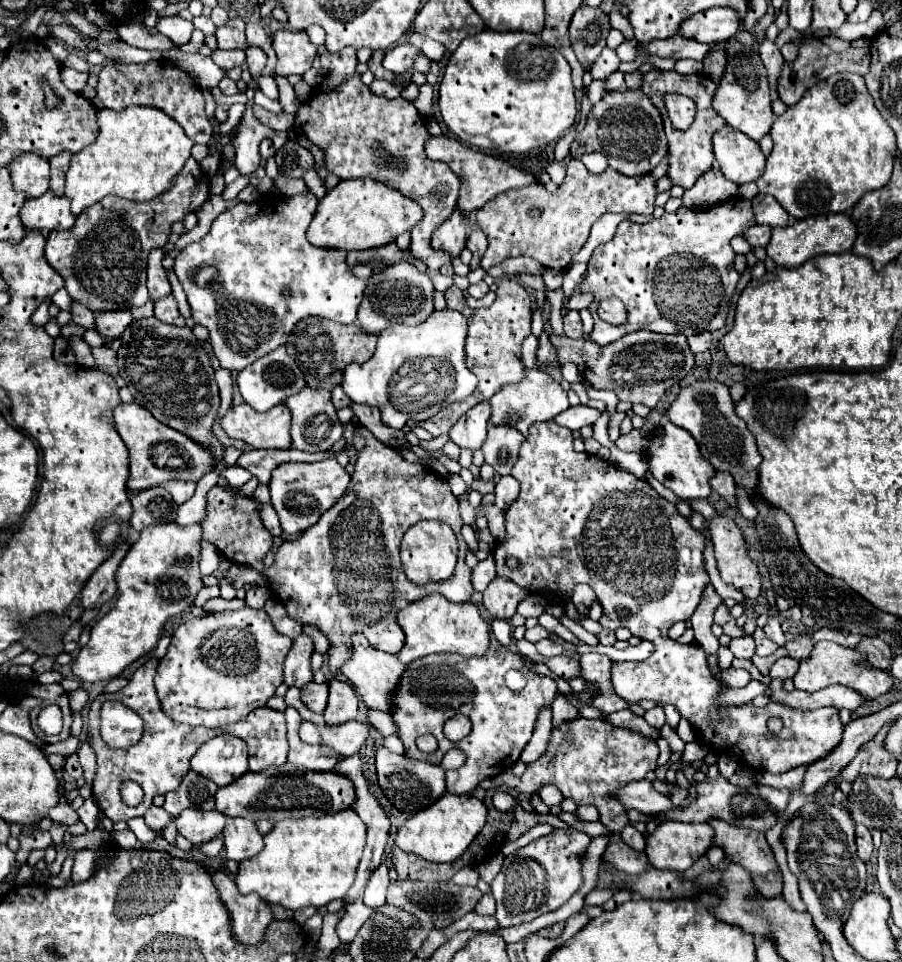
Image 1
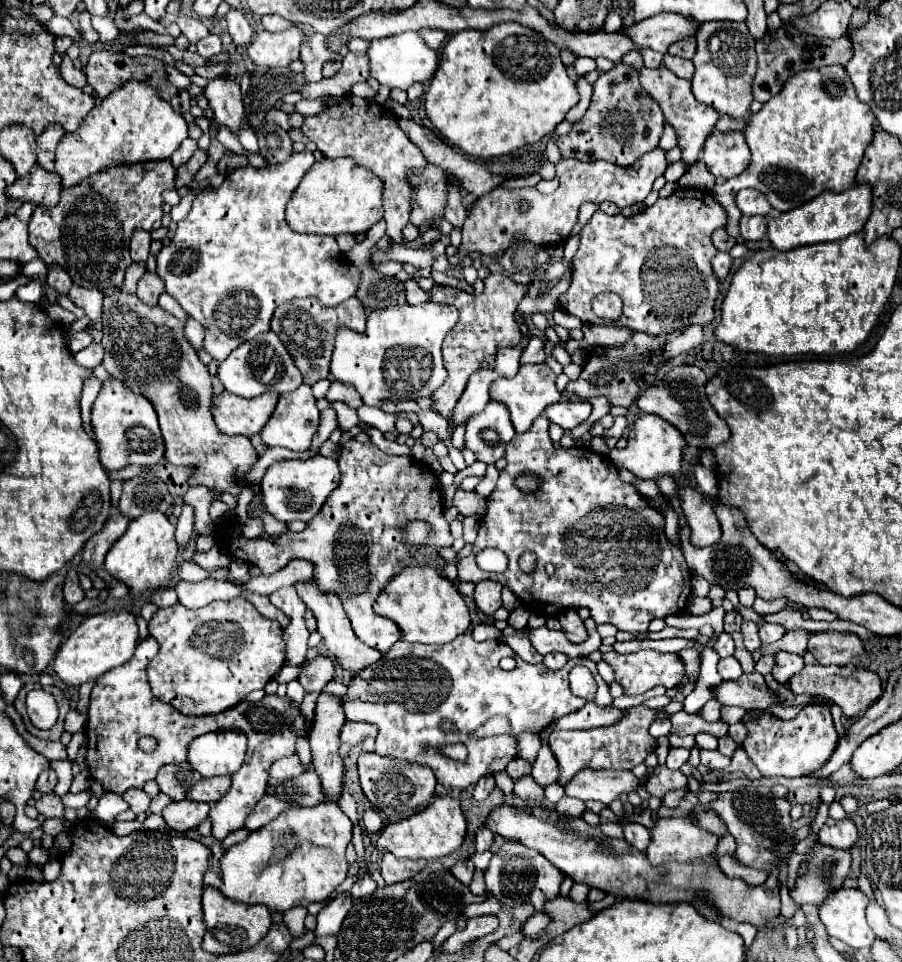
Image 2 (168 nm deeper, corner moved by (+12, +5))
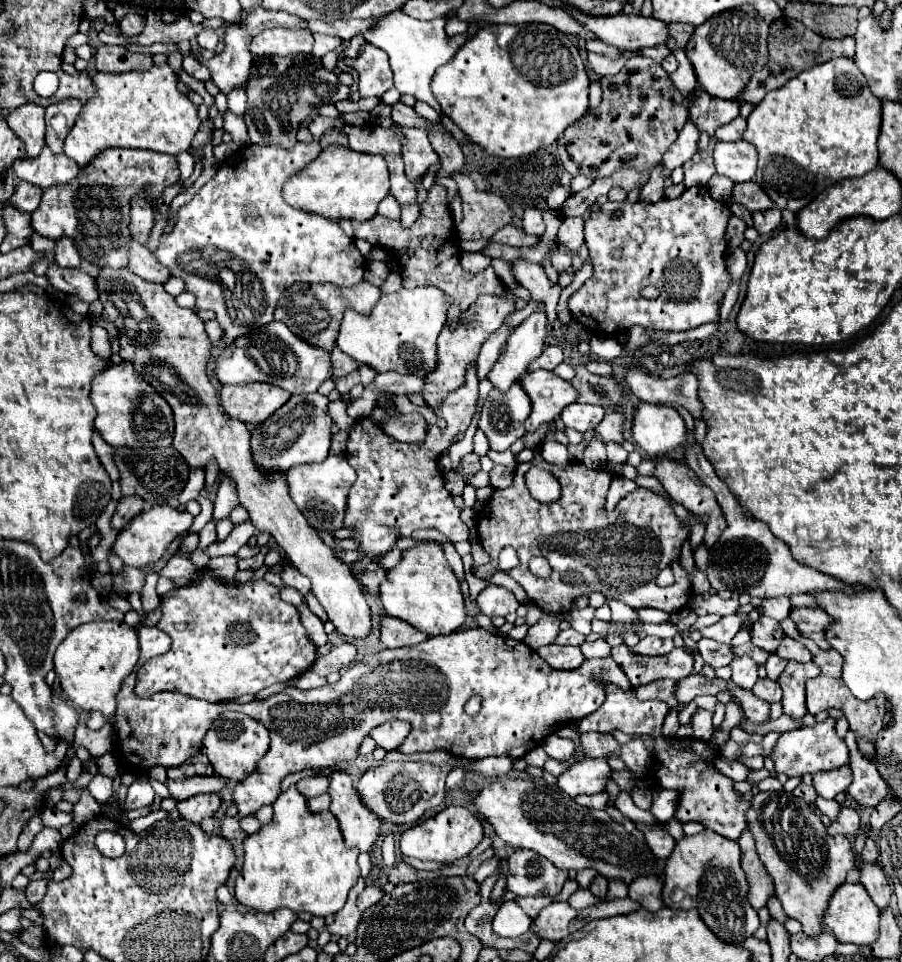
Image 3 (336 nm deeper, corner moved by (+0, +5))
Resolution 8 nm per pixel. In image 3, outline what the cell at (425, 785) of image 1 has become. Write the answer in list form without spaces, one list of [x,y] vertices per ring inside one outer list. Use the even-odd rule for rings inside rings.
[[[405,762],[405,764],[389,764],[367,770],[359,784],[357,792],[365,808],[369,808],[377,818],[389,820],[395,824],[411,824],[417,822],[425,810],[435,808],[445,798],[445,778],[453,770],[451,764],[429,764],[429,762]]]

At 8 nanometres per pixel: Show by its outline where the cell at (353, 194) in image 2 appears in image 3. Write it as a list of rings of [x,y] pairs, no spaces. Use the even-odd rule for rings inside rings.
[[[327,146],[325,150],[321,150],[321,154],[309,162],[309,166],[305,166],[305,170],[301,170],[301,174],[295,174],[295,178],[289,178],[289,182],[285,182],[283,186],[283,198],[287,204],[301,208],[305,212],[315,212],[321,214],[325,218],[351,218],[351,220],[369,220],[377,214],[377,206],[379,202],[389,194],[389,172],[387,172],[387,164],[381,156],[373,156],[373,154],[361,154],[355,150],[349,150],[345,146]]]

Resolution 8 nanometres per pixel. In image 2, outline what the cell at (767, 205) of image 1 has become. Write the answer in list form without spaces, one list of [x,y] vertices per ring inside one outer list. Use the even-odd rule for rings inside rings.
[[[753,188],[741,190],[741,194],[737,194],[735,202],[743,216],[757,216],[757,214],[767,216],[771,212],[771,206],[769,206],[765,194],[761,194],[759,190],[753,190]]]

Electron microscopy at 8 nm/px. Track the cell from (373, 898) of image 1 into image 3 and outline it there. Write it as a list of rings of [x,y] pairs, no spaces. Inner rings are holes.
[[[365,886],[365,890],[359,894],[359,898],[357,898],[357,906],[359,906],[359,910],[361,912],[365,912],[369,906],[373,906],[373,904],[377,904],[381,898],[383,898],[383,890],[381,888],[377,888],[377,886]]]

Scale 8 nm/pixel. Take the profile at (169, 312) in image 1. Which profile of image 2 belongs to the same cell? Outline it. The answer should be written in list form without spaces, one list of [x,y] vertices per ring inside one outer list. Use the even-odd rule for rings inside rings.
[[[145,272],[145,276],[137,284],[137,296],[147,306],[157,306],[157,300],[159,300],[163,290],[165,290],[165,286],[163,286],[161,278],[157,274],[149,274],[149,272]]]

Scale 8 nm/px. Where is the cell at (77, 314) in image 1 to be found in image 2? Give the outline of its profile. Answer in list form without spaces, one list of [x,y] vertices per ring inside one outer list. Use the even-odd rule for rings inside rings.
[[[55,266],[53,270],[49,270],[47,284],[49,284],[51,288],[55,288],[55,292],[61,294],[61,296],[67,296],[67,294],[69,294],[69,286],[73,286],[69,274],[67,274],[65,270],[61,270],[59,266]]]

